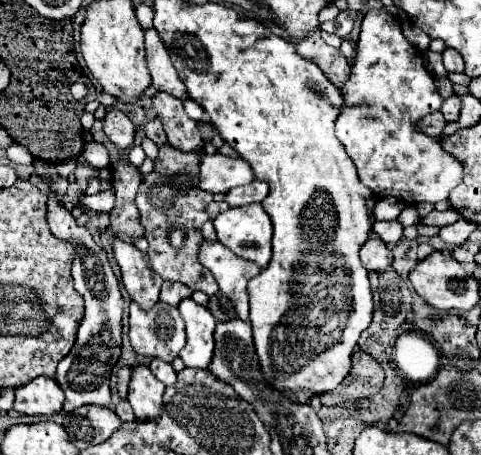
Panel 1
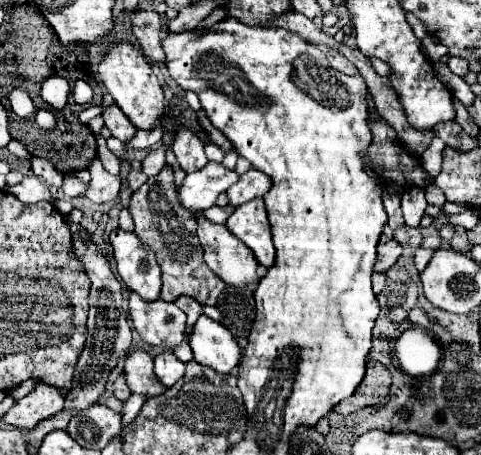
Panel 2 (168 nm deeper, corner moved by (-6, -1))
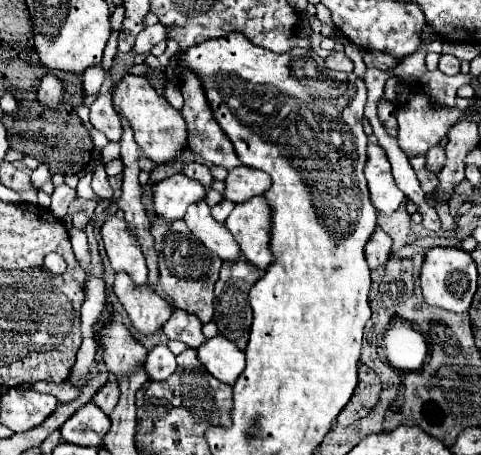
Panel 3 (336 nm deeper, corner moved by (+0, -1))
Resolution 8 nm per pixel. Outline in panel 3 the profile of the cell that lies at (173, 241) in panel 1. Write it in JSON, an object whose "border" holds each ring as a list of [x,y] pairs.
{"border":[[[157,215],[153,217],[151,235],[155,239],[155,249],[159,255],[159,287],[173,299],[175,307],[195,313],[203,323],[211,321],[213,317],[213,285],[219,277],[219,269],[223,261],[213,257],[201,241],[197,241],[183,219],[165,221]]]}

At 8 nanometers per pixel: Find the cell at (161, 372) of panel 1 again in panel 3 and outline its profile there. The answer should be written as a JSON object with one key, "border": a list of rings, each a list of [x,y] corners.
{"border":[[[157,345],[149,351],[145,361],[145,373],[151,381],[165,381],[175,371],[175,355],[167,345]]]}

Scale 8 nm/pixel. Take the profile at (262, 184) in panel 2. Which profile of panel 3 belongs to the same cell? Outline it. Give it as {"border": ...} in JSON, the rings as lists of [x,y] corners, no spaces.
{"border":[[[239,165],[237,169],[231,169],[225,179],[225,199],[241,203],[255,195],[263,195],[269,189],[269,185],[271,177],[267,173]]]}

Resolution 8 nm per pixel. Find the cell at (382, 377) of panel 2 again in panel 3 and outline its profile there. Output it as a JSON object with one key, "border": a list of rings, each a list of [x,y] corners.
{"border":[[[361,365],[359,367],[359,383],[355,387],[355,393],[349,399],[349,403],[345,405],[345,409],[339,413],[337,423],[351,425],[357,419],[365,417],[371,411],[371,407],[377,403],[379,393],[381,393],[379,377],[375,375],[373,369],[369,369],[367,365]]]}

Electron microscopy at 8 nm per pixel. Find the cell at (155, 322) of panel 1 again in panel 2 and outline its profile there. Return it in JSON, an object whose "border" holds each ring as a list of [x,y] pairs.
{"border":[[[129,293],[129,315],[141,339],[149,345],[173,349],[185,339],[185,313],[163,299],[147,303]]]}

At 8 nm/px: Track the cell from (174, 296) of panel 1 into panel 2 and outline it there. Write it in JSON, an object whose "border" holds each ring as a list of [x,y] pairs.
{"border":[[[179,297],[177,301],[175,301],[175,305],[179,307],[179,309],[183,309],[185,311],[185,315],[187,315],[187,337],[191,335],[191,329],[193,329],[193,325],[195,325],[195,321],[197,321],[197,317],[201,317],[201,313],[203,313],[203,307],[199,305],[199,301],[195,301],[193,297]]]}

